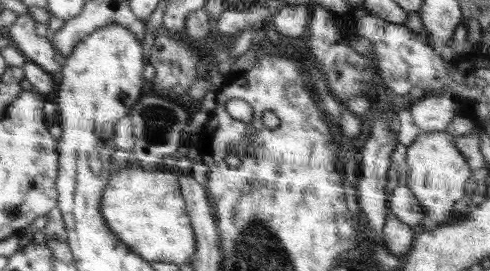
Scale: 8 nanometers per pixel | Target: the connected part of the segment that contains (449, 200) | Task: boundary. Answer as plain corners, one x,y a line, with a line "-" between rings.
446,131
419,133
406,148
405,184
412,190
426,214
426,226
445,224
452,214
452,206
464,198
471,183
472,170
454,143
454,136

